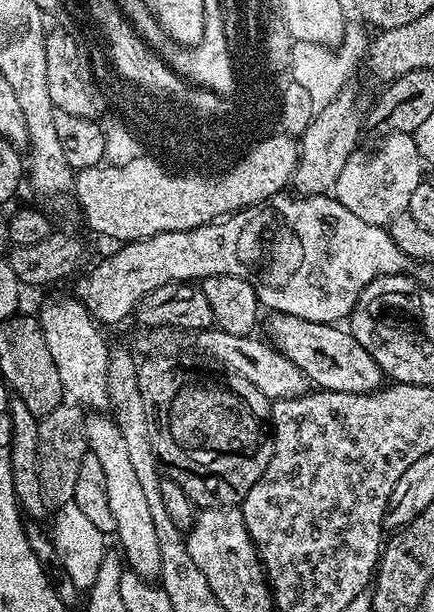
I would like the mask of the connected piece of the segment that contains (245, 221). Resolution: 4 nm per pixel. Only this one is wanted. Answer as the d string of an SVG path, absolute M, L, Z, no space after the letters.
M277 195L271 201L261 204L259 208L252 212L233 213L223 219L217 219L210 225L202 227L194 227L186 231L170 231L169 233L159 233L153 237L141 237L138 241L130 241L116 247L116 250L109 255L105 261L100 261L96 265L96 270L89 275L88 281L84 281L77 287L75 296L88 309L89 313L96 318L101 326L116 325L124 316L131 314L135 310L139 301L146 296L150 291L154 291L158 287L162 287L171 281L191 281L199 282L205 277L213 277L214 275L234 275L235 277L244 277L254 287L256 298L260 300L261 306L265 310L273 313L286 313L288 315L298 315L298 319L310 319L318 323L340 323L351 314L353 307L358 303L358 299L362 295L362 291L371 283L375 277L385 277L386 275L394 275L395 273L404 273L407 270L407 265L410 265L410 258L404 254L398 247L398 243L394 243L394 239L390 239L387 228L382 225L371 225L365 223L363 219L358 219L358 215L354 215L354 211L346 211L346 207L342 207L342 203L336 200L335 196L301 196L293 195Z

